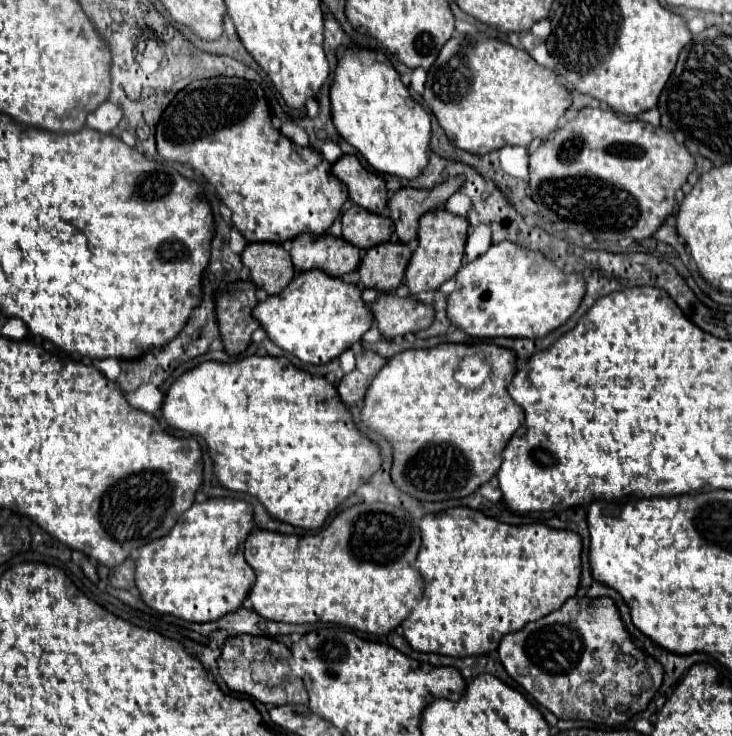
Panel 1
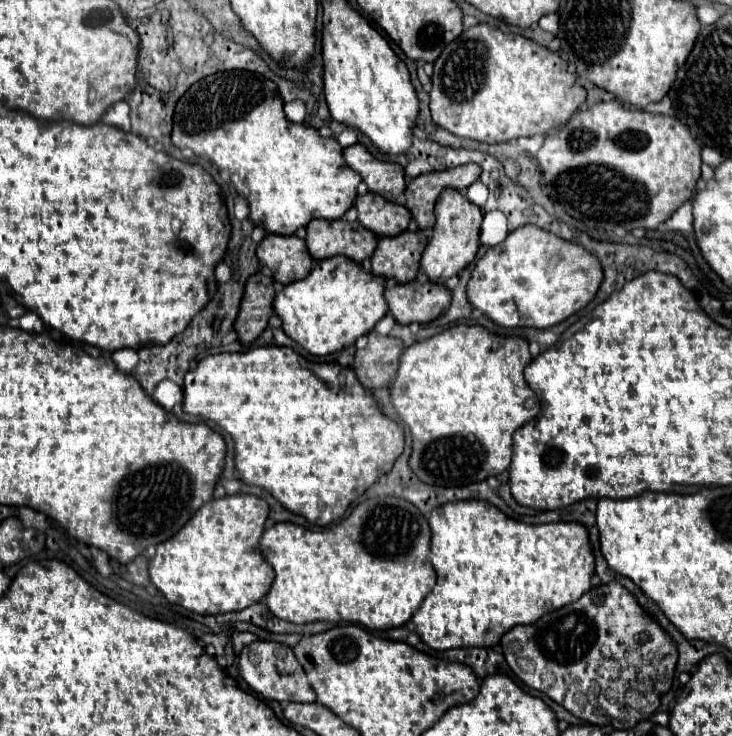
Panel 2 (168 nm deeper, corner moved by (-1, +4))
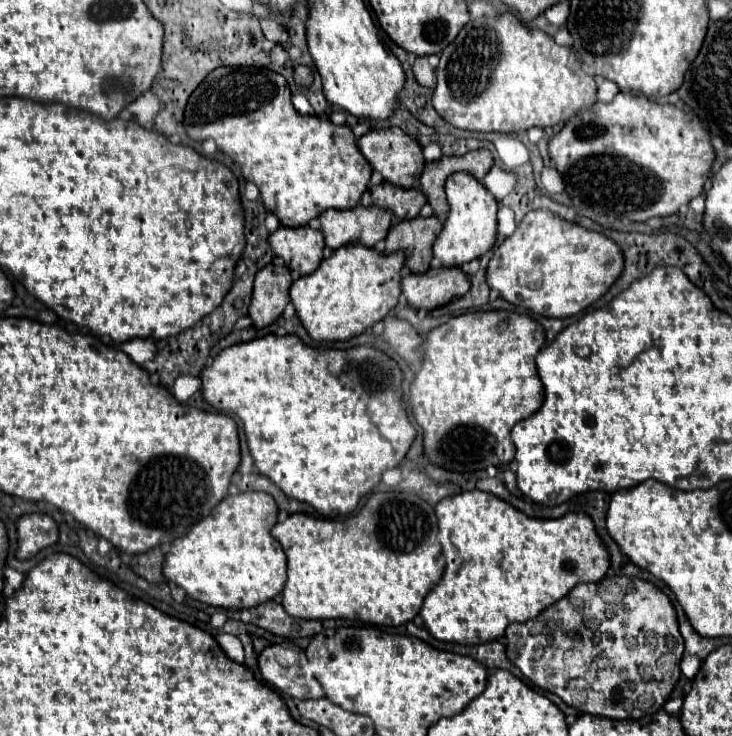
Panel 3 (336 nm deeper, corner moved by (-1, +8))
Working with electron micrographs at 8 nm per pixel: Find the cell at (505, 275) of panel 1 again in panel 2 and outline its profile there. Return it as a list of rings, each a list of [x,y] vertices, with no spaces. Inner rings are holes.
[[[523,225],[513,233],[509,233],[509,237],[503,243],[491,247],[479,259],[473,277],[469,279],[467,295],[475,309],[481,309],[489,319],[493,319],[501,327],[531,325],[537,329],[547,329],[587,307],[587,303],[599,291],[601,281],[603,281],[601,261],[597,261],[597,257],[589,253],[585,247],[573,241],[565,241],[537,225]]]

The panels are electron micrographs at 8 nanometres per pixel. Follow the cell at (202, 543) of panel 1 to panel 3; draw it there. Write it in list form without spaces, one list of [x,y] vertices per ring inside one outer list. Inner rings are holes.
[[[245,491],[227,495],[187,535],[171,543],[163,561],[163,577],[205,605],[225,609],[261,605],[279,595],[287,579],[287,557],[281,543],[271,537],[275,521],[277,505],[269,493]]]

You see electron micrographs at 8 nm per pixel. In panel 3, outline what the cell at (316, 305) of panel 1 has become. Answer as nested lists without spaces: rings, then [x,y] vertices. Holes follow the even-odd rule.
[[[345,245],[323,259],[313,273],[293,281],[289,299],[313,341],[347,341],[381,321],[397,305],[401,269],[403,253],[385,255],[363,245]]]

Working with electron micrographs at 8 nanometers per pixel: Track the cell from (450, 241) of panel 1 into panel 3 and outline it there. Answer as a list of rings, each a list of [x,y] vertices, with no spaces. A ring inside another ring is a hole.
[[[453,173],[445,183],[449,213],[433,245],[433,257],[443,267],[459,267],[487,253],[497,239],[497,201],[469,173]]]

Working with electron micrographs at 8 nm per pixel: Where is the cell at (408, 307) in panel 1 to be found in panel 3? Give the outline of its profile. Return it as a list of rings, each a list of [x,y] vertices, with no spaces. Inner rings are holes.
[[[459,267],[429,269],[423,275],[401,279],[401,293],[413,309],[435,309],[469,291],[469,279]]]

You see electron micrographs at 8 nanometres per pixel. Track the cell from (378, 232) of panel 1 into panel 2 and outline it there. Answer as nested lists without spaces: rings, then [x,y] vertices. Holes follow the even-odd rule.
[[[365,193],[357,197],[355,207],[359,209],[359,223],[379,237],[383,235],[399,235],[411,223],[411,211],[405,205],[387,201],[377,193]]]

